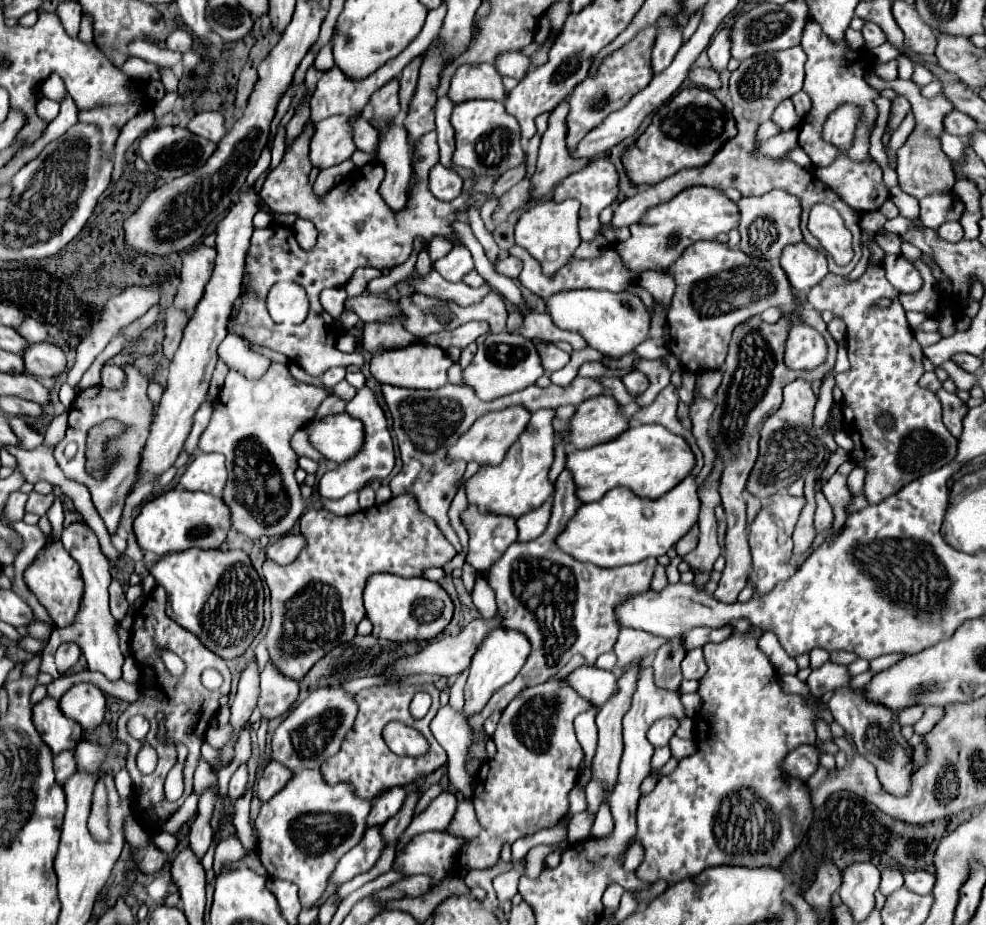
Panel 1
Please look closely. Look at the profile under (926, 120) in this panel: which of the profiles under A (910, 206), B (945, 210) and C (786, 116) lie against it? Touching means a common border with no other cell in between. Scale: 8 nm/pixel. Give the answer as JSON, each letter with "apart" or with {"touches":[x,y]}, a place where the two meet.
{"A":{"touches":[907,193]},"B":{"touches":[935,191]},"C":"apart"}

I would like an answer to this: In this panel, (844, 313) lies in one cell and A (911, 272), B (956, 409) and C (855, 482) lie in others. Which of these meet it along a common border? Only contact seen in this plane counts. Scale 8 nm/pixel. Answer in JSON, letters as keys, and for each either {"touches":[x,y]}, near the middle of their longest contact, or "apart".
{"A":{"touches":[886,276]},"B":{"touches":[942,416]},"C":{"touches":[864,478]}}

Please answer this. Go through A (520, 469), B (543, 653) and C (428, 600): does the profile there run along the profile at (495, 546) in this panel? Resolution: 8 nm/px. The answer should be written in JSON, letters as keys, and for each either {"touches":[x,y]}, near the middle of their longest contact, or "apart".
{"A":{"touches":[492,512]},"B":{"touches":[500,556]},"C":"apart"}

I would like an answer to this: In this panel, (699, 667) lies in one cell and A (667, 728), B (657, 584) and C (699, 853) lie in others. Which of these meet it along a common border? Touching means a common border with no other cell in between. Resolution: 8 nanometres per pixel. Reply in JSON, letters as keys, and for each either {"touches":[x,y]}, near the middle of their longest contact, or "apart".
{"A":"apart","B":"apart","C":{"touches":[705,664]}}

